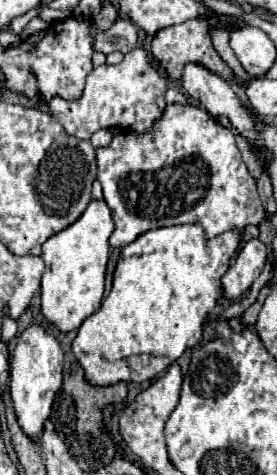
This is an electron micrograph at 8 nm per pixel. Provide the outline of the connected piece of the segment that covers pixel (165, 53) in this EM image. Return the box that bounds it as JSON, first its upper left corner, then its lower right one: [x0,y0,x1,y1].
[150,16,234,82]

